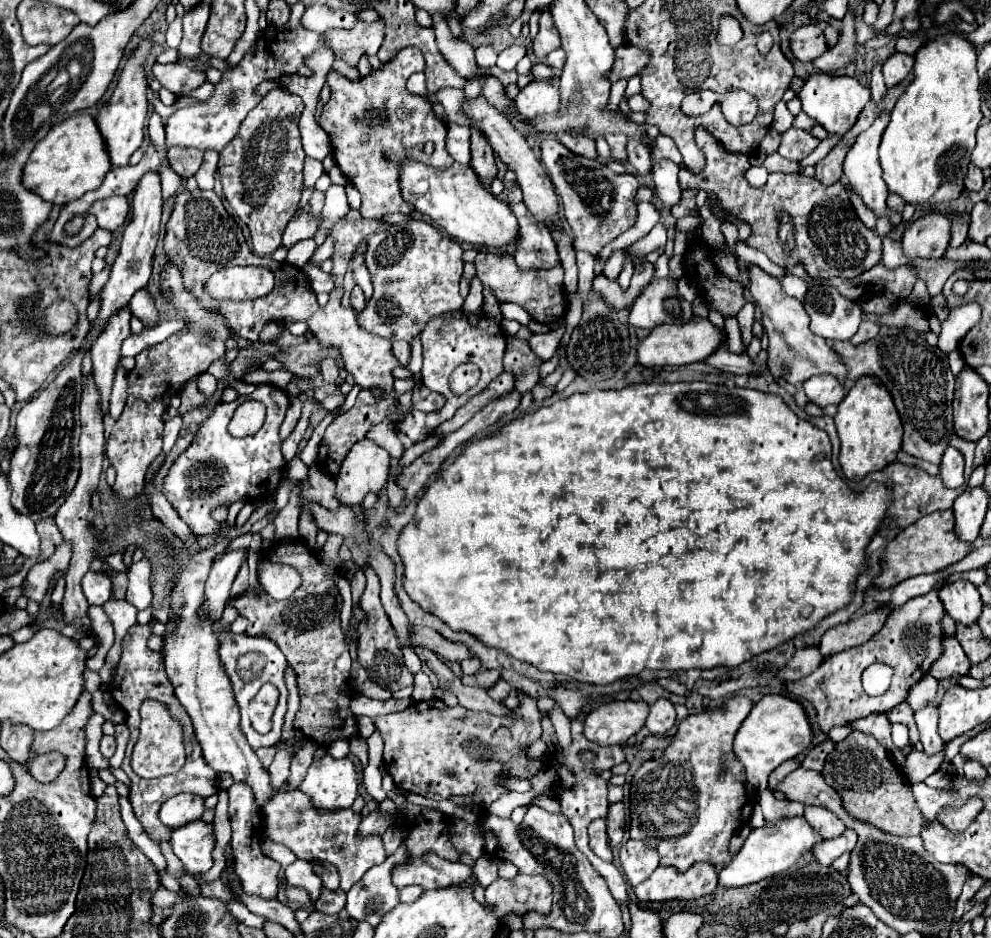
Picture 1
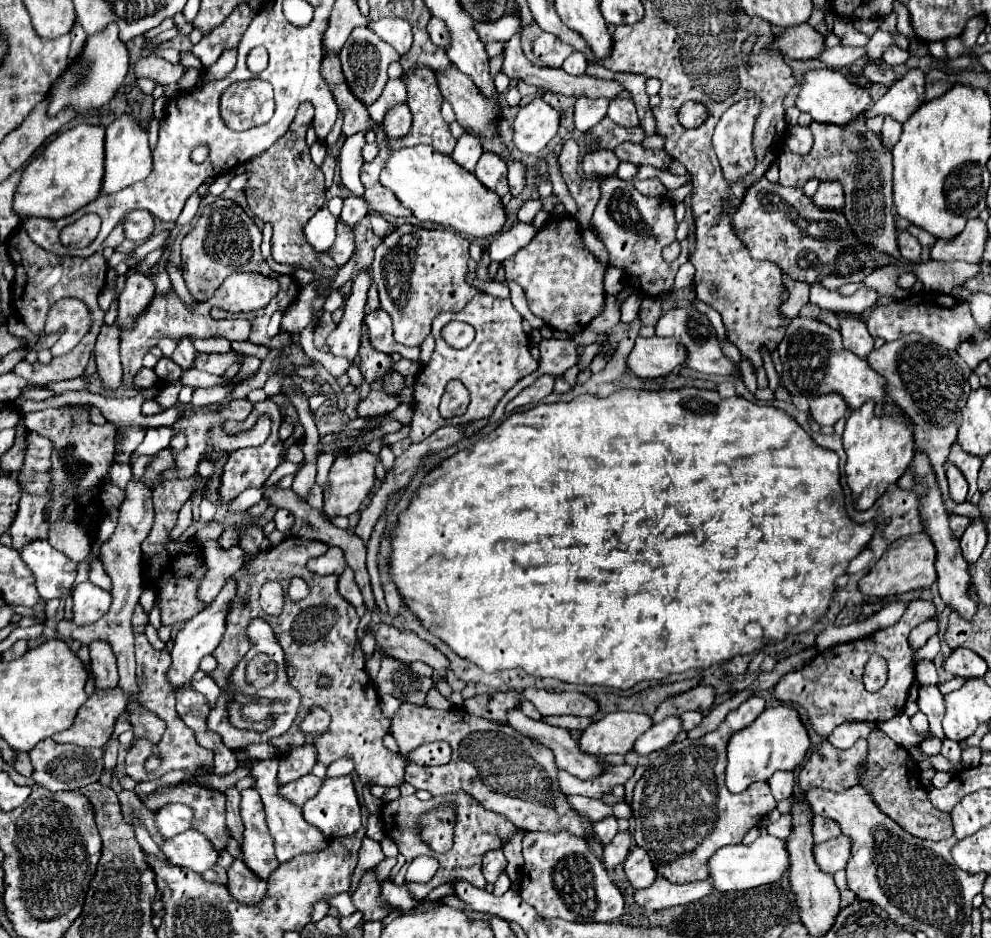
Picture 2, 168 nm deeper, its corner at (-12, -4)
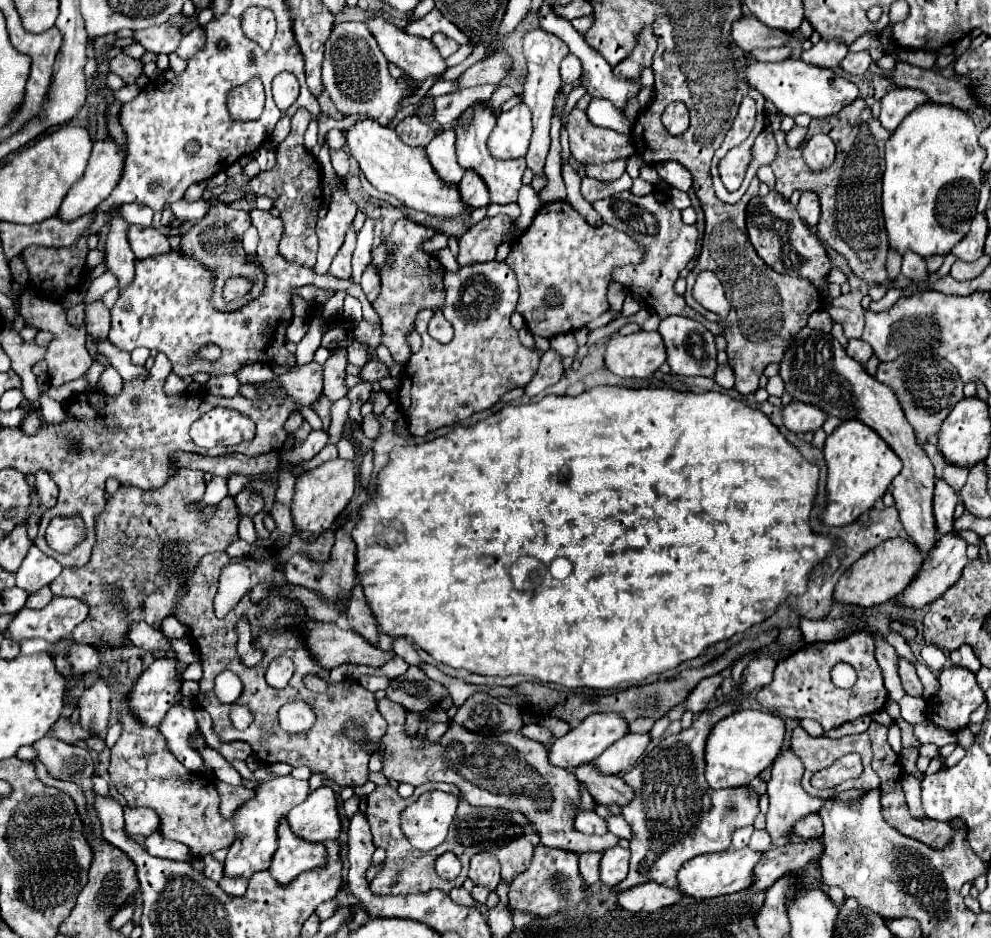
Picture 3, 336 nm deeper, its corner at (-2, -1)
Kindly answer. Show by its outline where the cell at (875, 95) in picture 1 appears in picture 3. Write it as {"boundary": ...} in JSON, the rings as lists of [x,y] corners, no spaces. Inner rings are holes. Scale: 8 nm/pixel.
{"boundary":[[[908,252],[902,256],[902,274],[910,280],[926,280],[928,278],[928,270],[926,270],[926,262],[924,258]]]}

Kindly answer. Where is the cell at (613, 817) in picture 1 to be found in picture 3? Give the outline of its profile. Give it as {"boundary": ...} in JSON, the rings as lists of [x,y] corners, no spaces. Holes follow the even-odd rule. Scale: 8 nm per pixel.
{"boundary":[[[604,852],[580,854],[580,874],[588,886],[600,880],[600,858]]]}

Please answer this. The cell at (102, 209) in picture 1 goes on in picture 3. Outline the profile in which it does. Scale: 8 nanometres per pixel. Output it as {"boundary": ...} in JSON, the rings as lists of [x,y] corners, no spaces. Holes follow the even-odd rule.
{"boundary":[[[130,224],[126,236],[128,236],[128,244],[138,260],[150,258],[156,254],[168,254],[168,250],[172,250],[168,238],[152,226],[142,228],[138,224]]]}

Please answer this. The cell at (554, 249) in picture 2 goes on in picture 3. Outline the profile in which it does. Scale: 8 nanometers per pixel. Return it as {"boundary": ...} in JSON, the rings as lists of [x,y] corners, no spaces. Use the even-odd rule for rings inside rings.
{"boundary":[[[568,202],[544,204],[528,230],[512,244],[504,260],[518,278],[518,312],[534,336],[552,338],[556,334],[576,332],[590,320],[608,310],[606,288],[612,282],[610,272],[616,266],[640,262],[642,250],[624,232],[612,226],[592,228]]]}

